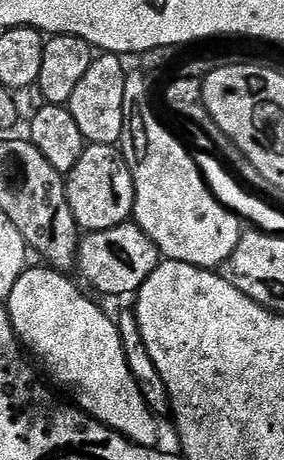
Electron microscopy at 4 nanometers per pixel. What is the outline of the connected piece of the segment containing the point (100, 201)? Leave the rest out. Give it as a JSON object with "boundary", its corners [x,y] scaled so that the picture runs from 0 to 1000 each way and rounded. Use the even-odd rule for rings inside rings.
{"boundary":[[[299,315],[289,348],[275,348],[275,357],[261,357],[261,365],[232,380],[232,402],[246,435],[246,461],[261,461],[261,478],[285,502],[320,504],[401,496],[426,491],[433,483],[454,480],[468,472],[465,454],[479,420],[472,417],[465,370],[451,363],[451,350],[437,346],[433,333],[408,317]]]}

